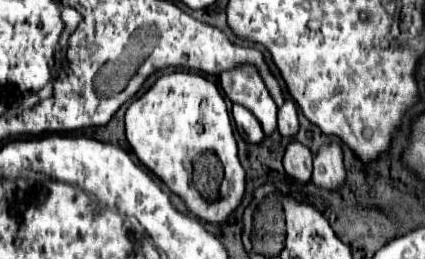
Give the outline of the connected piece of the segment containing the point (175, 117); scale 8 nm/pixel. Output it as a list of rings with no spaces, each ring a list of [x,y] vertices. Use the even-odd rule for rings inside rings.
[[[174,70],[162,74],[140,98],[128,106],[124,120],[128,144],[132,146],[138,160],[150,168],[174,194],[178,194],[192,214],[198,214],[202,220],[212,224],[226,222],[230,212],[244,196],[246,180],[244,168],[238,160],[232,122],[218,86],[194,70]],[[206,150],[212,150],[224,166],[220,202],[210,204],[196,190],[192,170],[194,158]]]

